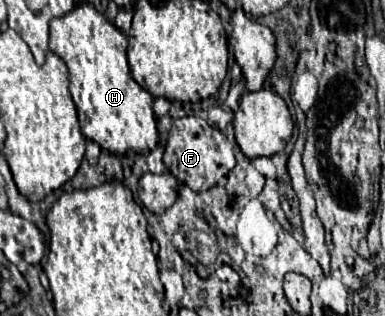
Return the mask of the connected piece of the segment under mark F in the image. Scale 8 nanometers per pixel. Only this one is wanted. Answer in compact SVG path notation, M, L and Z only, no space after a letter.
M185 116L177 118L171 126L163 162L181 184L187 184L195 192L203 192L215 186L223 176L227 176L233 170L235 156L233 156L233 146L219 132L219 128L209 126L203 118Z

